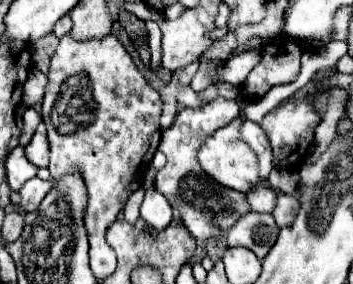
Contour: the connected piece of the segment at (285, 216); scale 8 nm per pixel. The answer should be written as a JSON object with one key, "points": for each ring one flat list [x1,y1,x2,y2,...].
{"points":[[278,194,278,200,276,200,276,208,272,212,276,224,282,228,282,226,288,226,290,222,294,222,296,214,298,214,298,208,300,208,300,202,296,196,288,196,288,194]]}

